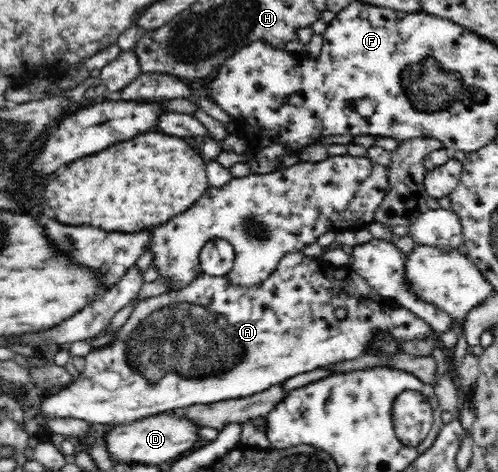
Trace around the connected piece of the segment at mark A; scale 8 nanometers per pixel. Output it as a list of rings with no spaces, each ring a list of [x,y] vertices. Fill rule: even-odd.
[[[291,251],[285,253],[275,271],[261,281],[259,285],[253,287],[240,287],[240,285],[233,285],[227,276],[211,276],[205,272],[197,275],[189,285],[185,287],[177,287],[177,289],[169,289],[167,293],[157,295],[157,297],[147,297],[137,301],[131,315],[126,319],[125,323],[117,329],[114,333],[113,341],[109,345],[97,347],[92,349],[84,357],[84,368],[72,382],[57,391],[54,394],[45,395],[45,399],[40,402],[37,418],[47,425],[51,419],[55,418],[73,418],[88,422],[90,425],[104,424],[110,426],[129,425],[135,421],[143,418],[157,415],[159,413],[166,413],[170,411],[179,411],[186,409],[190,405],[195,404],[214,404],[218,401],[225,401],[225,399],[246,398],[255,393],[261,393],[273,385],[284,383],[287,379],[299,375],[299,373],[307,373],[313,371],[315,368],[327,368],[329,364],[336,364],[342,361],[349,361],[361,357],[363,354],[368,354],[372,341],[381,333],[389,332],[393,336],[395,342],[405,345],[411,340],[437,340],[437,333],[418,315],[415,315],[409,309],[405,309],[400,303],[394,299],[383,297],[379,295],[355,270],[345,266],[335,266],[324,263],[321,259],[313,259],[303,254],[302,251]],[[337,307],[345,307],[347,309],[347,316],[344,319],[338,320],[333,310]]]

